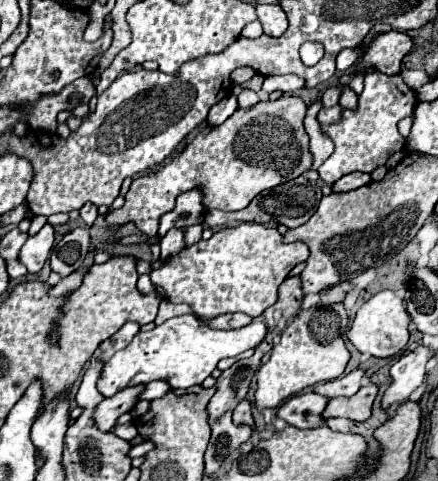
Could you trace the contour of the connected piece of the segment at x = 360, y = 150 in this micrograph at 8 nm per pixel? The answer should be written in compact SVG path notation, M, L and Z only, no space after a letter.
M365 74L365 88L359 94L355 110L343 110L341 120L335 124L321 124L321 132L329 136L335 144L335 152L317 168L319 178L327 184L333 184L341 176L351 172L371 172L377 166L383 166L387 158L405 148L405 138L397 130L397 122L405 116L411 116L417 104L415 92L405 84L401 74Z

